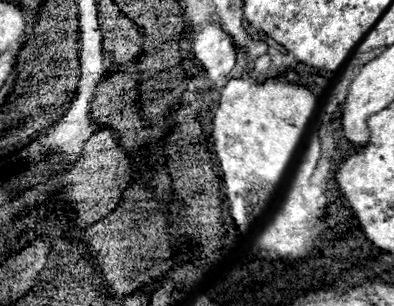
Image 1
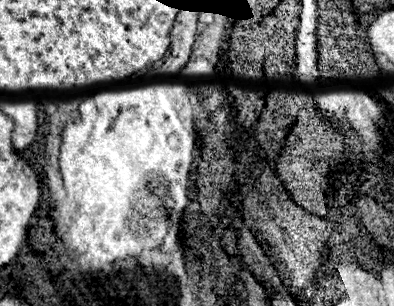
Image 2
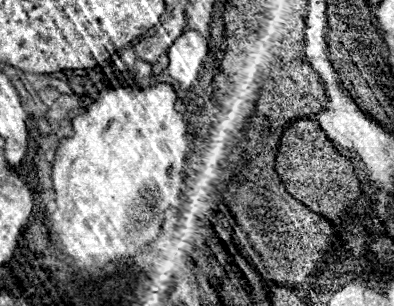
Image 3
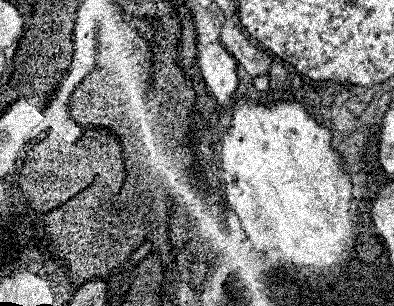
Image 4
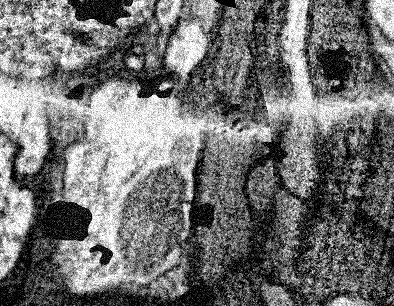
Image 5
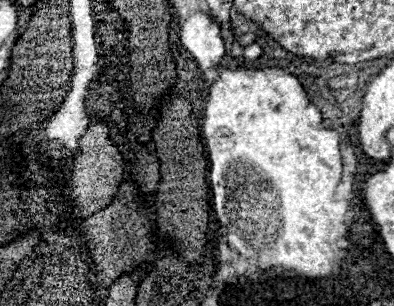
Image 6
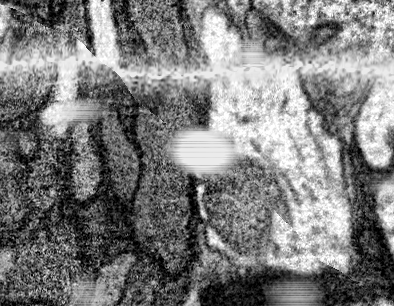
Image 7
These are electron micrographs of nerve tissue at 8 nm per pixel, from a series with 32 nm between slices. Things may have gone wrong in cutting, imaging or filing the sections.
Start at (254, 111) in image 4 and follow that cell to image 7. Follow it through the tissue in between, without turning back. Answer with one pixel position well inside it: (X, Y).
(276, 181)

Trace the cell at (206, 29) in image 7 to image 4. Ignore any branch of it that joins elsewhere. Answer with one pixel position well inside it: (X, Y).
(219, 69)

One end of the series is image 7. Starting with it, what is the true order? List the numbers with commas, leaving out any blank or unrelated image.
7, 5, 6, 1, 2, 3, 4

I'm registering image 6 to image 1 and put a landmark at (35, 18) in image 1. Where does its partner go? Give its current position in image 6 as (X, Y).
(29, 14)

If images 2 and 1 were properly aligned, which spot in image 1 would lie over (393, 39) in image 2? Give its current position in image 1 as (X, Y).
(0, 29)

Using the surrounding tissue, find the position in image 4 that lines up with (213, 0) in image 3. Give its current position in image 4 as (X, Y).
(192, 11)

